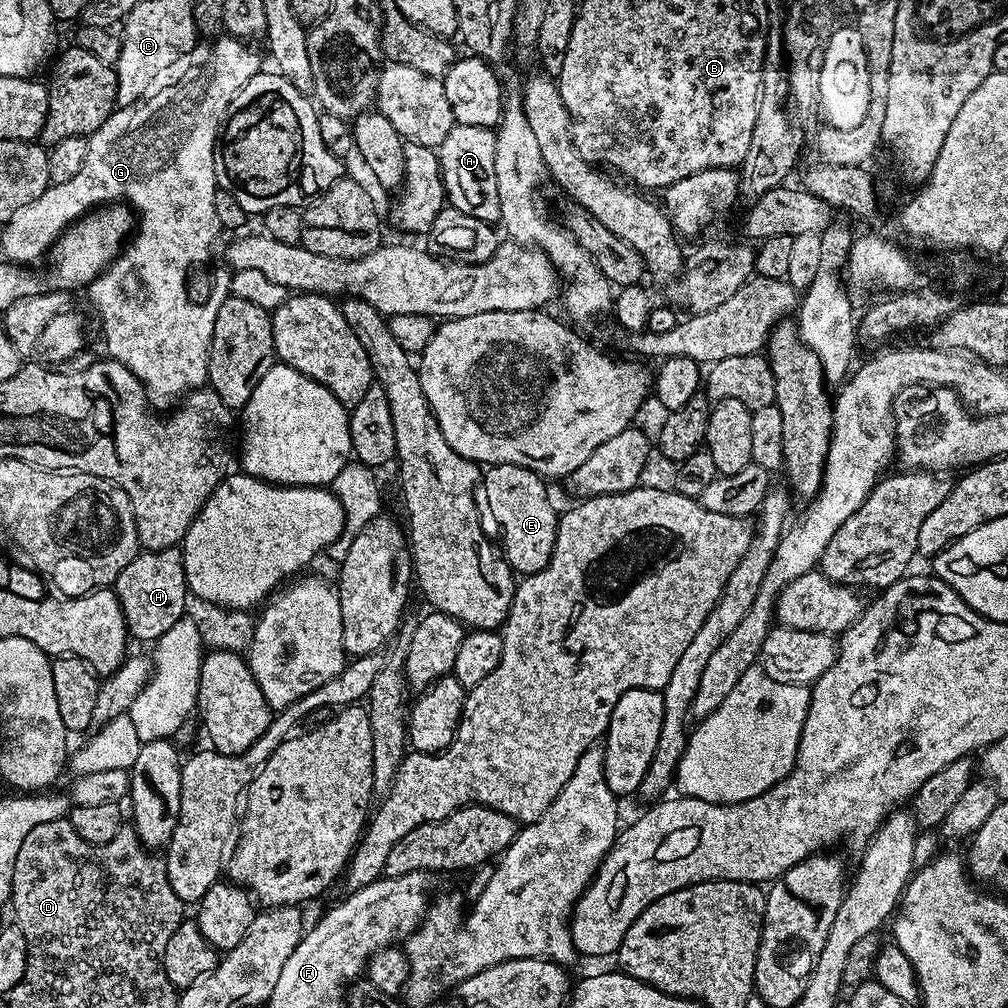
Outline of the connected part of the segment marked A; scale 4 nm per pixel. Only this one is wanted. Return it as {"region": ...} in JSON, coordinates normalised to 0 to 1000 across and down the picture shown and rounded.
{"region":[[[449,122],[446,133],[442,133],[435,149],[443,201],[458,208],[458,212],[466,212],[466,216],[495,219],[494,177],[490,177],[491,148],[492,132],[489,128]]]}

